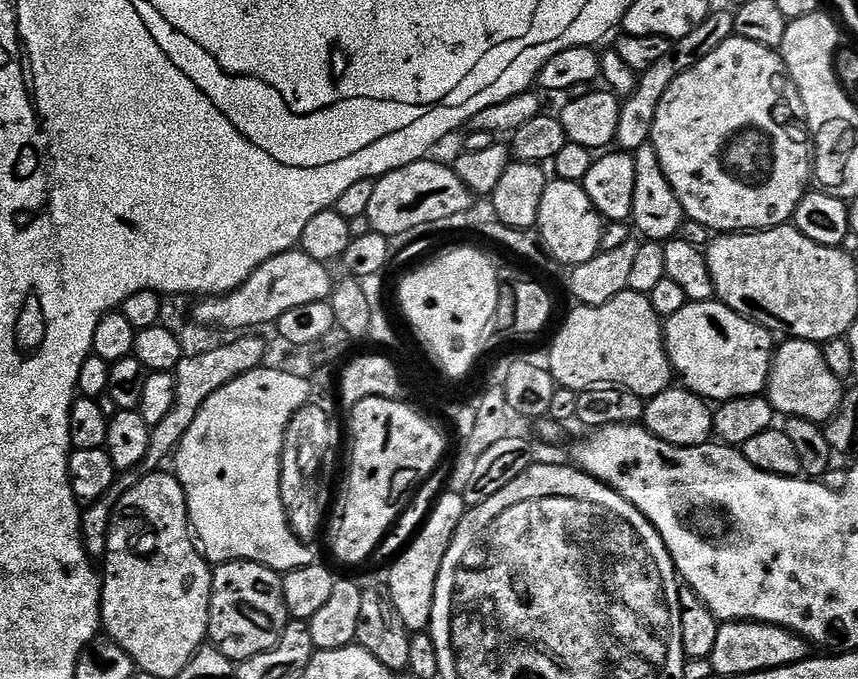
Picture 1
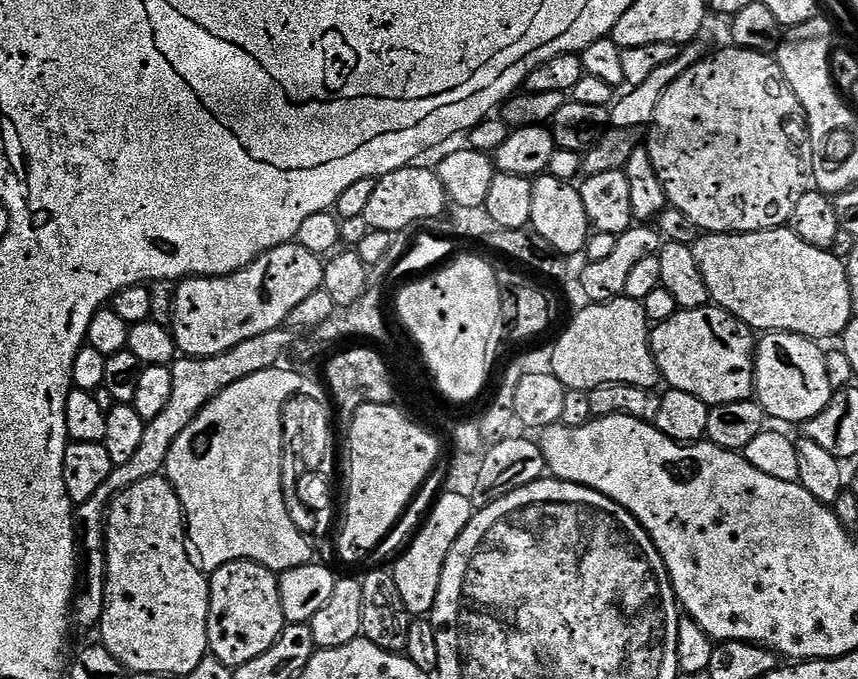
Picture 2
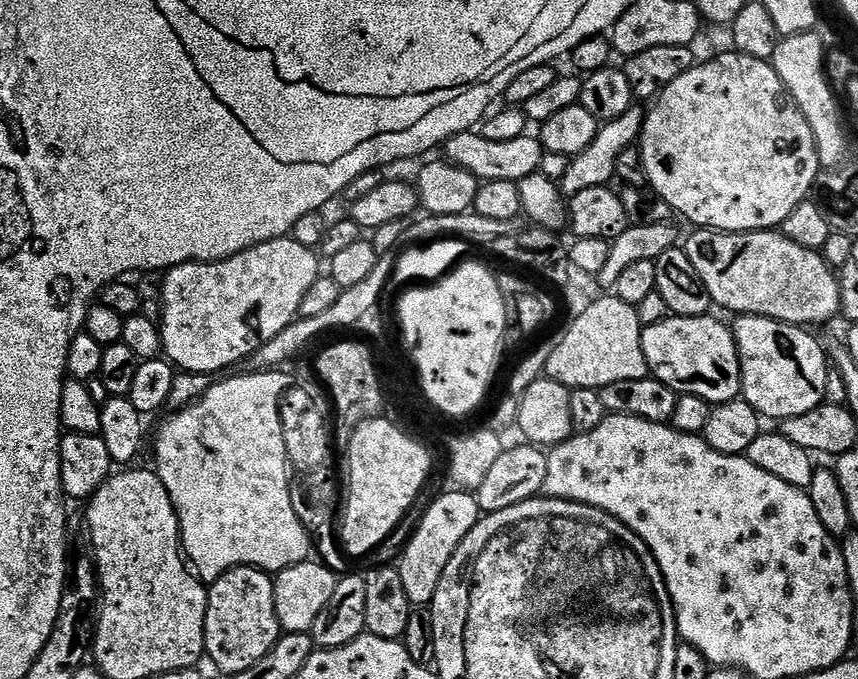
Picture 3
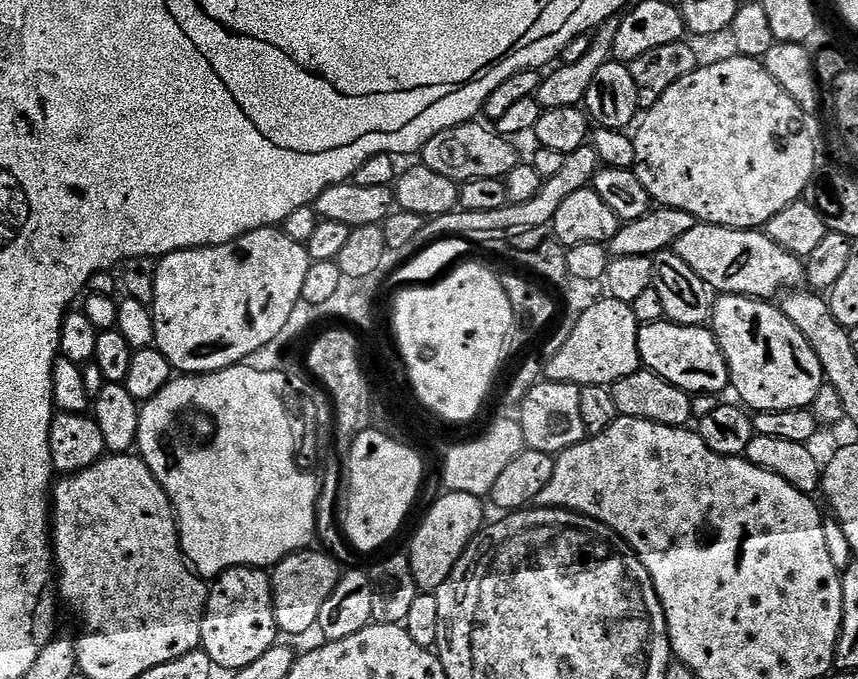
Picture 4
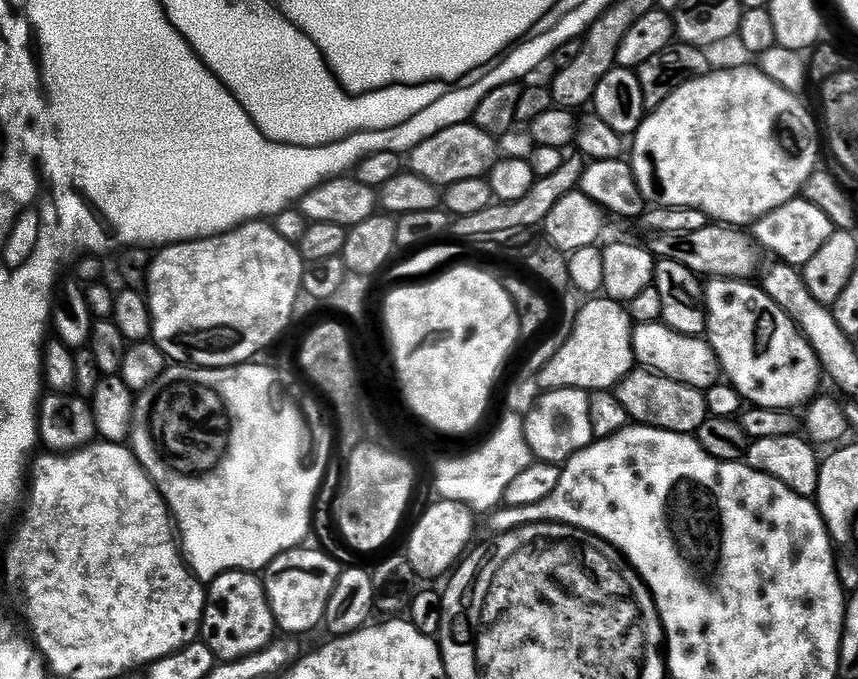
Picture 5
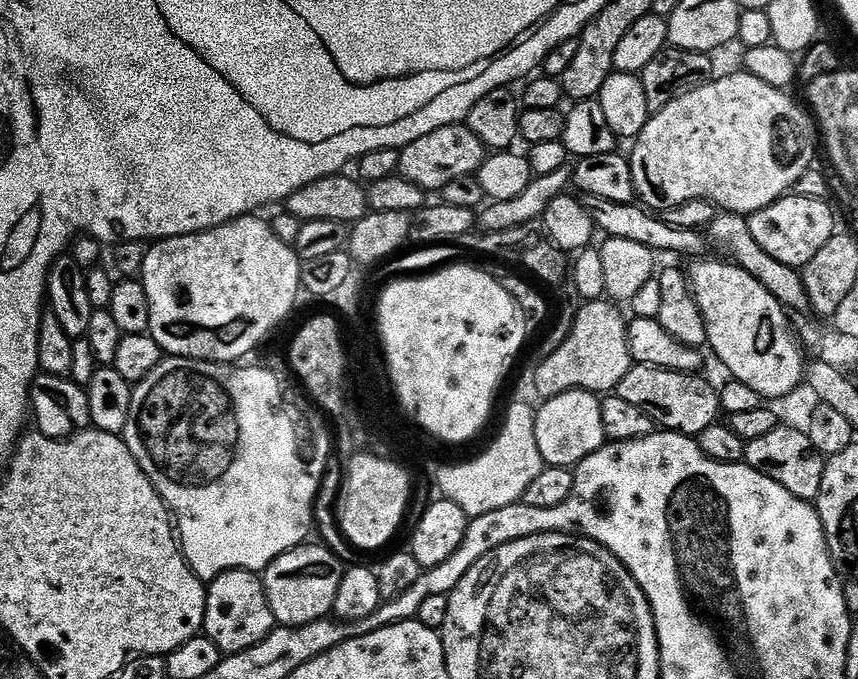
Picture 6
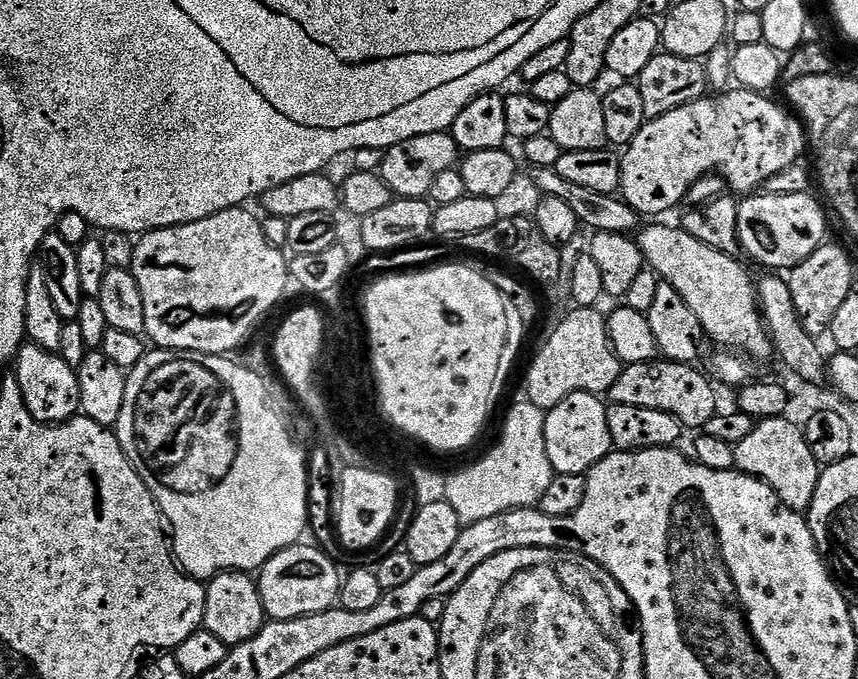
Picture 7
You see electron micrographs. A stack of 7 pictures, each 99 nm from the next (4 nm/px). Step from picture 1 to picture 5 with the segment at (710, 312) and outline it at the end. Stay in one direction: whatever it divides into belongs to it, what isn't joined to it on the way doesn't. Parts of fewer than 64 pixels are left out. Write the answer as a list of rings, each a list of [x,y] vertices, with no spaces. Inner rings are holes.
[[[663,322],[635,325],[632,329],[632,349],[639,367],[649,368],[652,372],[686,382],[695,388],[710,389],[722,376],[716,351],[704,336],[687,336]]]

